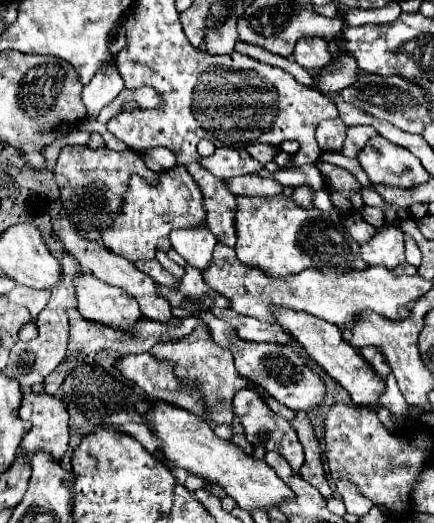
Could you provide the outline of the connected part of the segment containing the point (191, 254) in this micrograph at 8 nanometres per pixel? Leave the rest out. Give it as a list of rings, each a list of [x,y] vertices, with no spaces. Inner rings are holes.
[[[207,226],[179,228],[171,232],[171,246],[187,260],[189,266],[195,266],[199,270],[207,268],[207,262],[211,262],[211,252],[215,244],[217,238]]]

